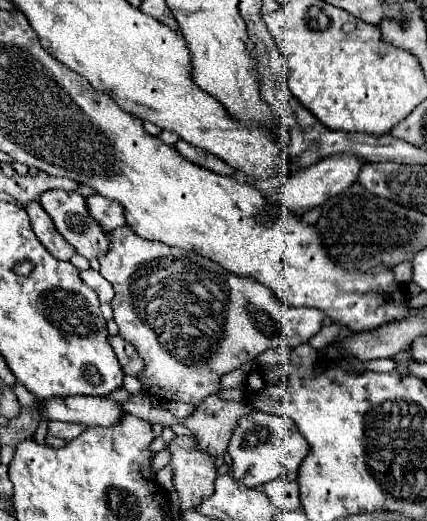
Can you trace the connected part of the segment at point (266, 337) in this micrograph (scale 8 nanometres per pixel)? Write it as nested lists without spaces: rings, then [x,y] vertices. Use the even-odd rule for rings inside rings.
[[[118,227],[116,231],[110,233],[110,239],[112,239],[112,247],[108,251],[108,255],[100,257],[100,275],[104,279],[108,279],[116,291],[114,299],[112,299],[112,309],[114,309],[114,321],[118,323],[118,329],[120,329],[120,335],[130,341],[138,355],[144,359],[146,363],[146,369],[144,373],[140,375],[140,381],[144,383],[146,391],[150,395],[156,395],[164,401],[184,401],[184,403],[192,403],[194,407],[198,407],[198,403],[202,403],[208,395],[214,395],[218,389],[220,389],[220,377],[242,367],[246,361],[252,361],[256,359],[256,355],[260,355],[262,351],[266,349],[272,349],[272,347],[298,347],[302,343],[308,343],[310,337],[314,337],[318,331],[320,331],[320,325],[322,325],[322,319],[324,319],[324,313],[320,309],[312,309],[312,307],[286,307],[284,303],[280,303],[280,299],[276,299],[276,295],[260,285],[258,281],[250,279],[250,277],[236,277],[232,275],[230,271],[224,269],[224,277],[222,277],[222,267],[194,251],[184,251],[184,249],[178,249],[178,247],[168,247],[160,241],[148,241],[148,239],[140,239],[140,235],[132,233],[130,227]]]

